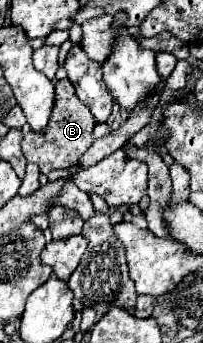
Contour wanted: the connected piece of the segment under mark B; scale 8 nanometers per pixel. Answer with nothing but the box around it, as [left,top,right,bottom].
[21,79,95,175]

